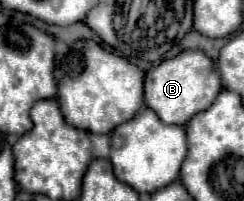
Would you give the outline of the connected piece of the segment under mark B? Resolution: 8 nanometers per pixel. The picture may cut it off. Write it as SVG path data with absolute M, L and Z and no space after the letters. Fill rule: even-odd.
M184 50L178 56L164 60L162 64L148 70L144 88L146 88L146 94L144 94L146 106L152 108L164 124L182 126L196 112L202 112L212 104L212 100L222 90L222 82L220 82L220 72L216 64L202 50Z

